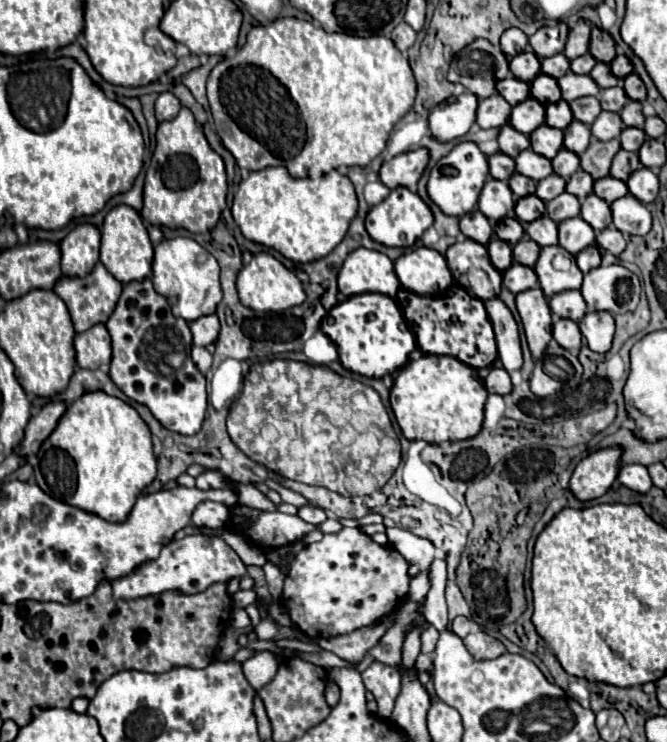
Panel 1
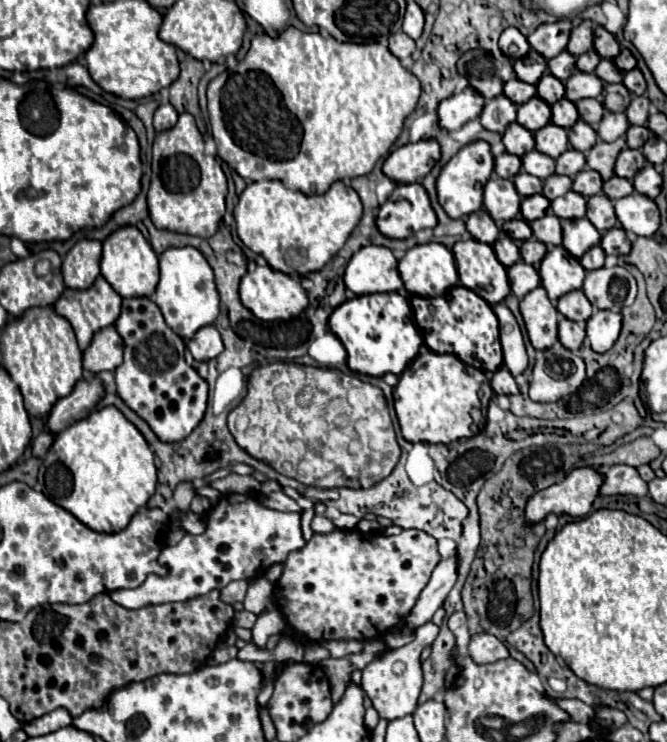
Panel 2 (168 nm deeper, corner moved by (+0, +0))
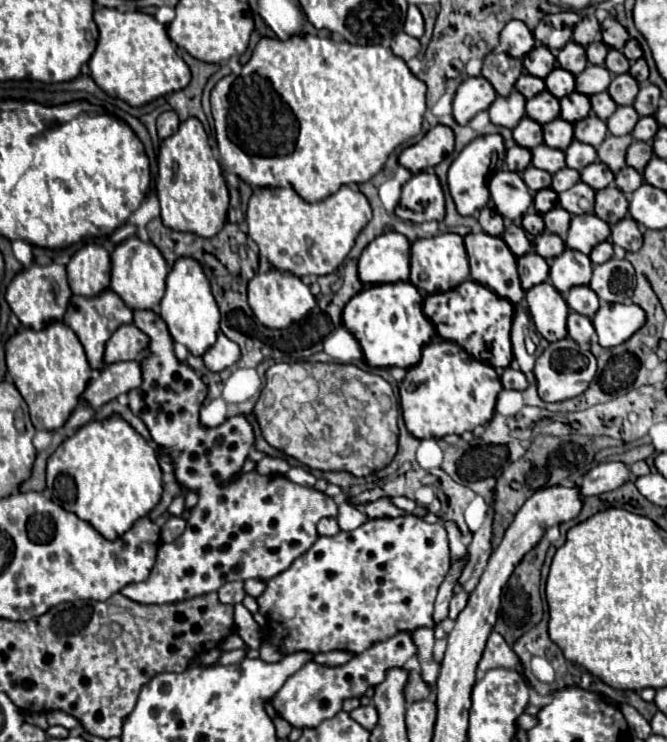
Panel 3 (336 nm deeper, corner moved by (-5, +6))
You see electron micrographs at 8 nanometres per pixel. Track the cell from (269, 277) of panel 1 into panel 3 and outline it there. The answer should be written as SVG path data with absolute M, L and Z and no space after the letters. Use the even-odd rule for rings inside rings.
M269 270L265 274L255 274L255 278L249 282L249 306L255 314L255 318L273 330L283 330L293 322L299 322L307 312L315 308L315 296L311 294L309 286L289 274L289 272L279 272L279 270Z

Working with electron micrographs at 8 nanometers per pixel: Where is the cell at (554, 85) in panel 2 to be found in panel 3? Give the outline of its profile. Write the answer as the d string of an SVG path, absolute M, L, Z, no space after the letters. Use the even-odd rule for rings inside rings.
M555 68L547 78L545 78L545 86L551 94L555 94L557 98L563 98L571 92L575 92L575 76L563 68Z

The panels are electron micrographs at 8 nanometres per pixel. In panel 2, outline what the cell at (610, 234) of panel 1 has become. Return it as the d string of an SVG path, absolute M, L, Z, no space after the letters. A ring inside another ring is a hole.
M610 228L604 236L602 236L602 242L600 246L604 248L606 254L628 254L630 252L630 240L626 236L626 232L622 228Z

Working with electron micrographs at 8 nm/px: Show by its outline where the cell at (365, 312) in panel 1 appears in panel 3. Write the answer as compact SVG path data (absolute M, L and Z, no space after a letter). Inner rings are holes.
M411 282L367 286L343 310L343 324L359 340L369 366L411 368L421 358L421 350L435 336L433 324L423 316L423 296Z

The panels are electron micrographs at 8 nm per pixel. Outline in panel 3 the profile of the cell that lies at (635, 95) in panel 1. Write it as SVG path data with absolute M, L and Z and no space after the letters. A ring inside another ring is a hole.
M639 58L639 60L631 62L631 70L629 70L629 74L631 74L631 76L637 80L637 82L647 80L647 78L649 78L649 68L647 68L645 58Z

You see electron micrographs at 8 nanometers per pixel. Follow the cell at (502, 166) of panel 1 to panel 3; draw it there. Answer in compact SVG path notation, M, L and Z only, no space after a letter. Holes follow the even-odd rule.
M513 146L507 150L507 158L505 158L509 170L521 174L529 164L531 164L531 150L523 148L523 146Z

